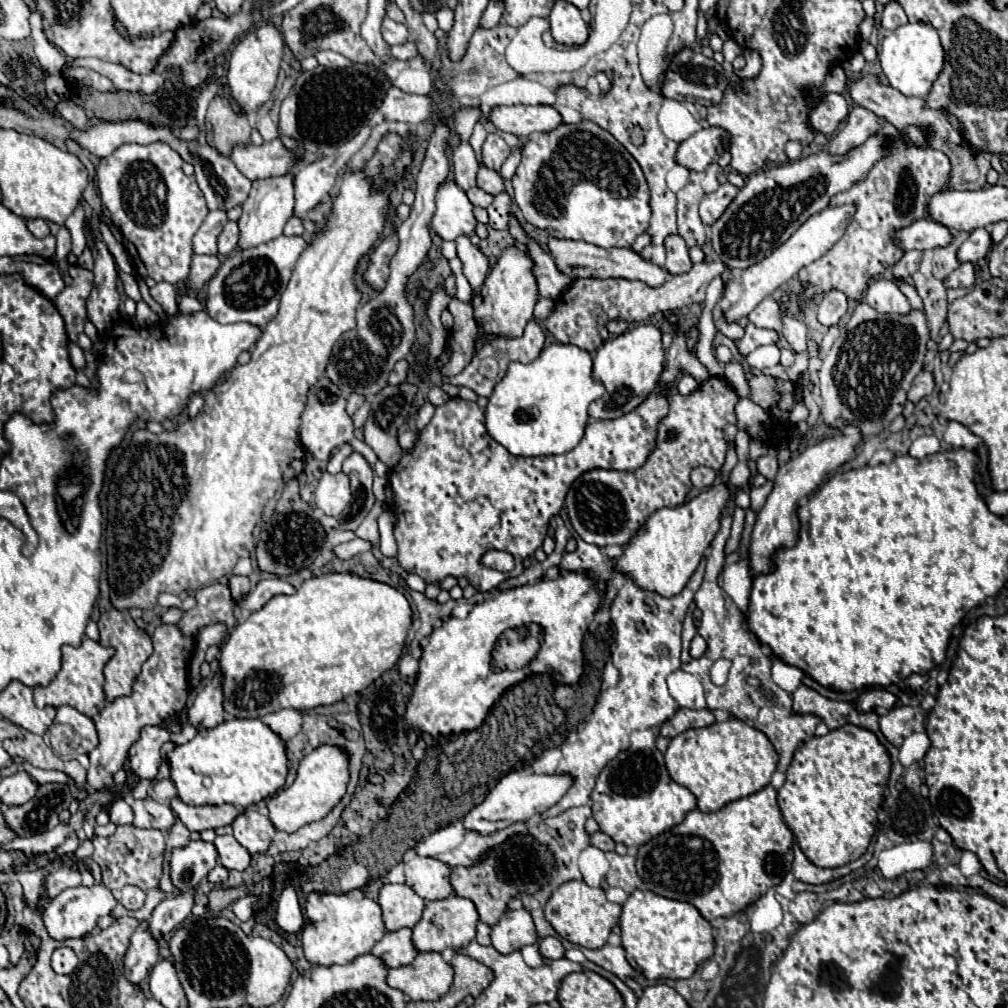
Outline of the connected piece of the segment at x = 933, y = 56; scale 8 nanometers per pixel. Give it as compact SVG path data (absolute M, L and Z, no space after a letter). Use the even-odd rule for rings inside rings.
M904 24L884 38L880 46L880 64L892 88L900 90L904 96L924 98L940 74L940 68L944 66L944 50L936 30L930 24Z

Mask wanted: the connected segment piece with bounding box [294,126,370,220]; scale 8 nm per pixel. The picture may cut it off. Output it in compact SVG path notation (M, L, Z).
M364 126L358 132L358 136L348 140L346 144L342 144L334 156L306 164L304 168L298 170L296 184L294 184L294 192L296 192L294 216L304 220L308 216L308 212L312 212L326 198L326 194L330 194L340 170L346 168L348 160L352 158L354 152L358 152L358 146L362 146L366 142L368 134L370 134L370 128Z

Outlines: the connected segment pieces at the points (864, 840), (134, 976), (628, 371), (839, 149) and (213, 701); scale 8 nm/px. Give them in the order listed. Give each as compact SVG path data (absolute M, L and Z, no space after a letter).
M846 724L826 736L806 740L794 752L786 782L778 790L778 806L800 850L820 868L838 868L858 860L876 830L876 810L890 776L890 756L878 738Z
M140 922L124 956L124 976L130 984L140 984L148 976L148 966L152 968L158 960L158 942L152 940L144 928L146 922Z
M636 326L626 334L620 334L608 342L604 342L596 356L594 356L594 368L592 376L596 382L600 382L606 392L602 398L590 404L590 418L610 420L620 418L628 412L632 412L656 386L660 374L664 368L664 350L662 350L662 334L656 326Z
M858 106L854 110L850 110L848 120L844 124L844 128L840 128L824 146L824 150L828 154L836 154L836 156L846 156L850 150L862 146L872 134L876 134L876 130L880 128L882 120L874 114L868 112L866 108Z
M214 676L196 696L194 704L188 708L186 724L194 728L216 728L226 720L226 712L222 710L222 692L220 692L220 676Z

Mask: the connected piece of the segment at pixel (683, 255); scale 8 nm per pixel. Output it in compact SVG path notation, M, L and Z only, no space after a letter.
M678 234L668 236L664 246L666 246L666 270L670 274L674 274L674 276L684 274L692 268L692 260L688 256L688 246Z

